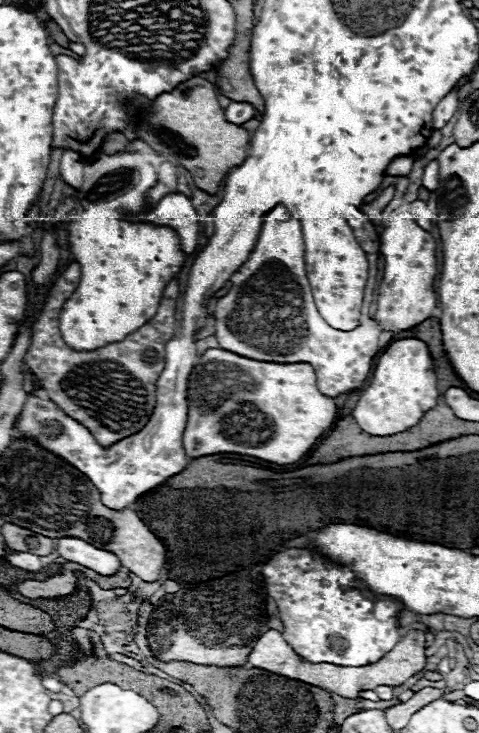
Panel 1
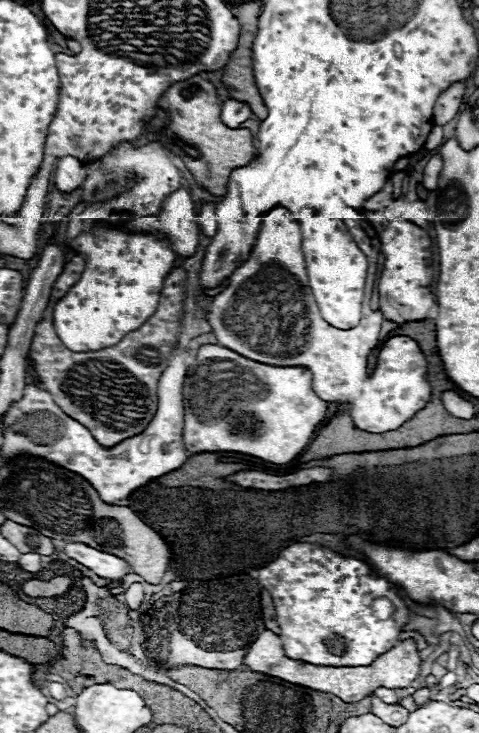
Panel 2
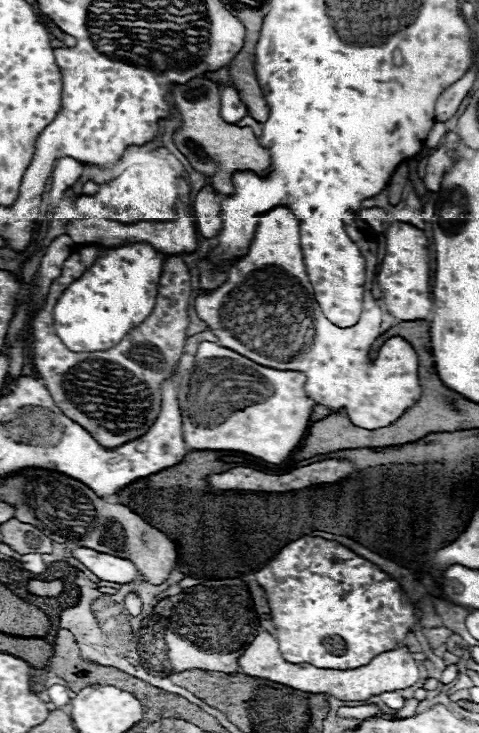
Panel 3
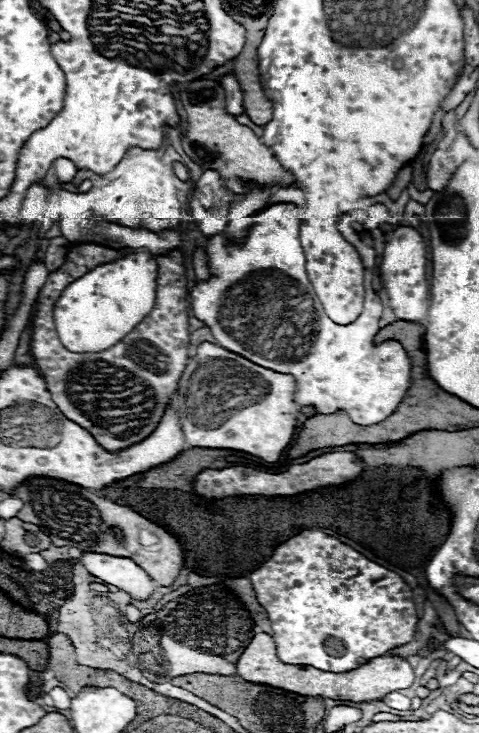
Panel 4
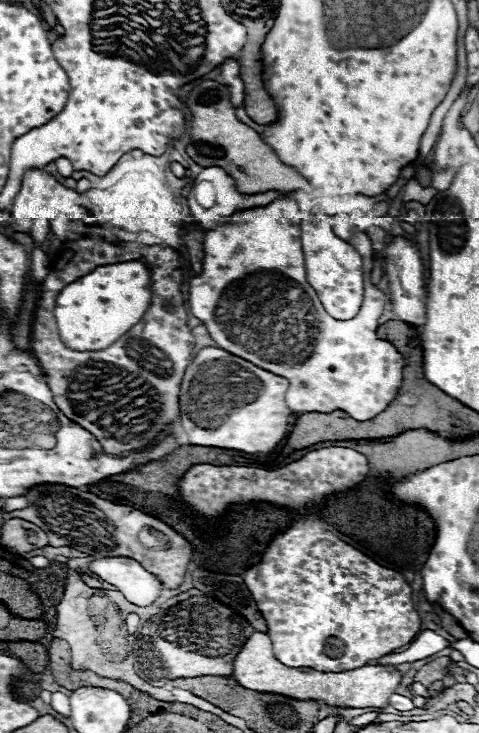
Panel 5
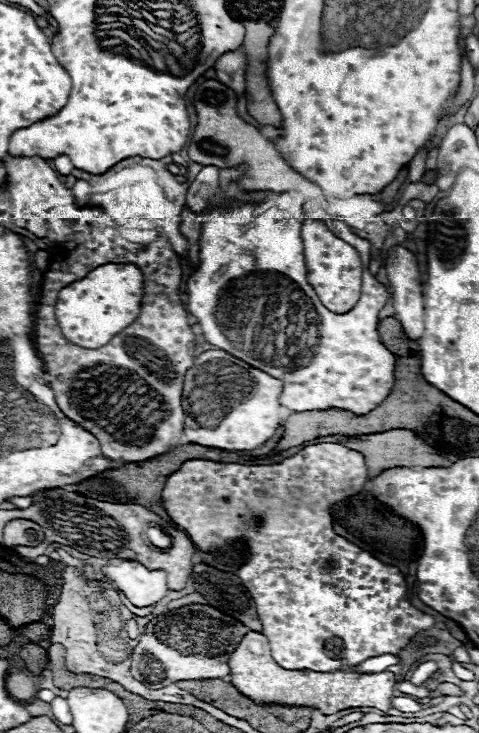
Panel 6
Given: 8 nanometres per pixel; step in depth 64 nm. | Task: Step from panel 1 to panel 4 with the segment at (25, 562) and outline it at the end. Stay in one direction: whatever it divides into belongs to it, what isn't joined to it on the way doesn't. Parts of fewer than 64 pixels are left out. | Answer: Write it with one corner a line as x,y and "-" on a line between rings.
26,554
26,556
24,556
24,562
26,562
26,566
28,566
30,570
36,570
36,572
46,570
46,566
48,566
40,554

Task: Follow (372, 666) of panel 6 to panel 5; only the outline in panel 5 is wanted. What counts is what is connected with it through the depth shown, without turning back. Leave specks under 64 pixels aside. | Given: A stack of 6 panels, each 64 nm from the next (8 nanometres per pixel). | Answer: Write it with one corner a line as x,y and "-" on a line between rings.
424,630
416,642
410,644
410,648
402,654
388,654
382,656
380,660
372,662
372,664
402,664
402,662
414,662
414,660
422,660
428,658
440,650
444,650
446,646
450,646
448,640
444,640
442,636
438,636
432,630

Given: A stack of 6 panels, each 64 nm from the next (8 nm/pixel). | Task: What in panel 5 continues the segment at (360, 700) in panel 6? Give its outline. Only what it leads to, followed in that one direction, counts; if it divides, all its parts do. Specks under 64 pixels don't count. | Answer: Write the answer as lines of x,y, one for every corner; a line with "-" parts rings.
256,632
248,638
244,648
234,660
234,674
232,674
244,688
256,690
256,692
272,692
272,694
284,694
296,700
318,700
332,706
354,706
354,708
366,708
376,706
384,708
388,706
388,698
394,694
398,686
402,686
402,672
396,670
396,666
382,666
382,664
366,664
356,670
346,672
318,672
312,668
288,668
280,664
274,658
272,652
272,640
264,632

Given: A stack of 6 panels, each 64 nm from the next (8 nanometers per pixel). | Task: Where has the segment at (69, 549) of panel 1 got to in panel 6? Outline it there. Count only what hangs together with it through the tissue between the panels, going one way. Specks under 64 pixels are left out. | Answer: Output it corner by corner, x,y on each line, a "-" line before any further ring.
120,560
118,564
104,566
102,574
138,608
156,604
168,590
166,574
162,570
150,572
134,560

